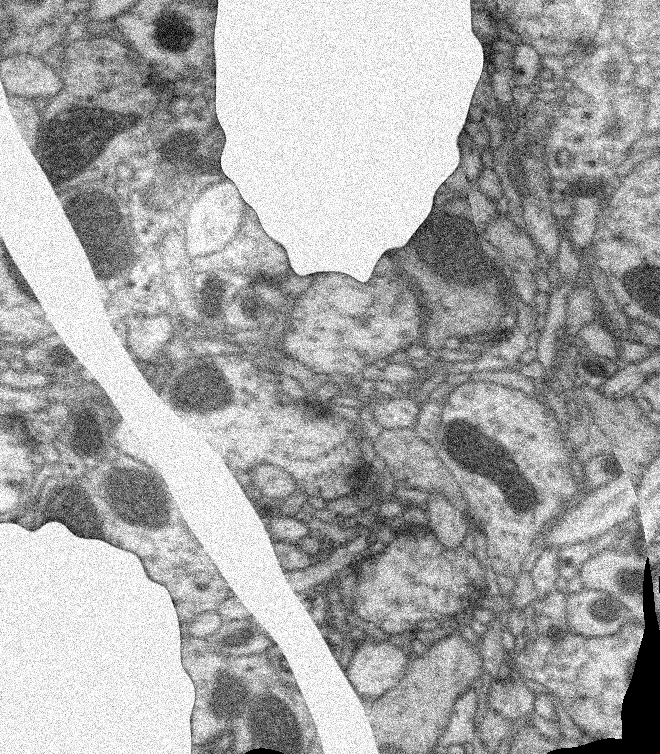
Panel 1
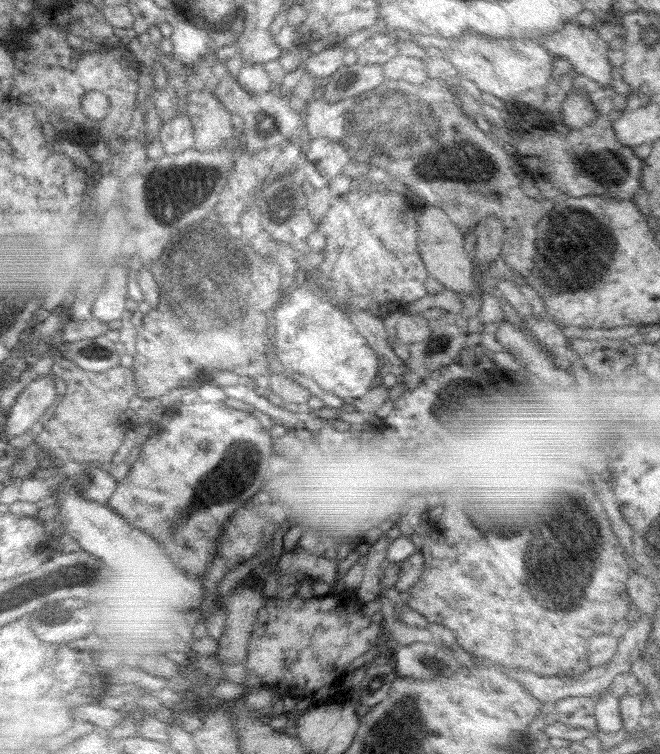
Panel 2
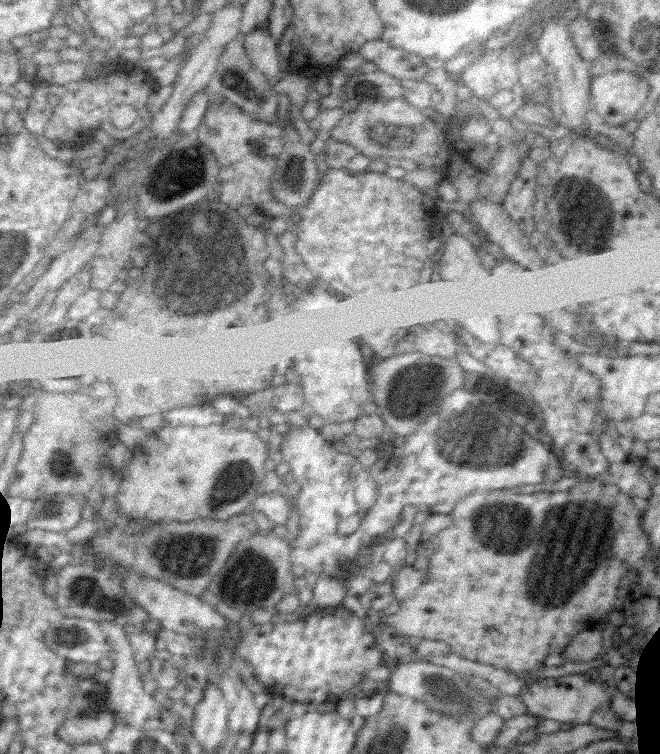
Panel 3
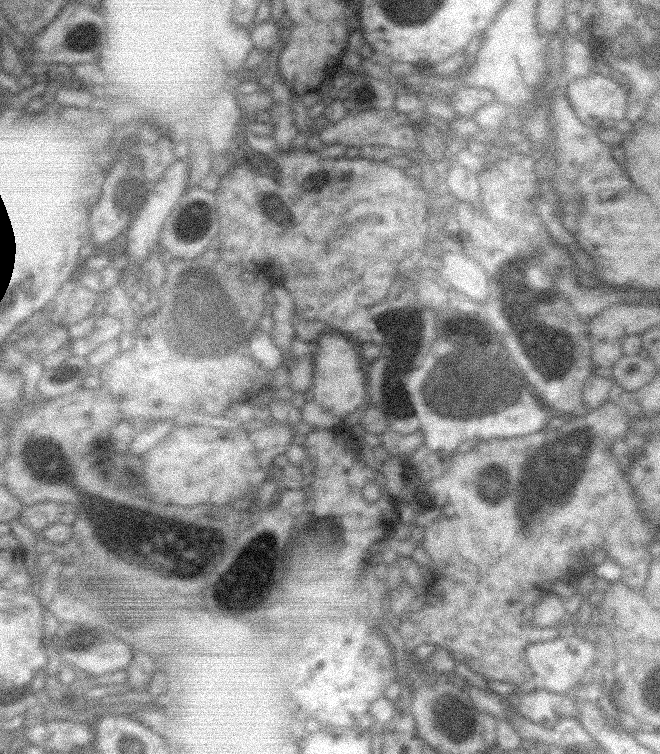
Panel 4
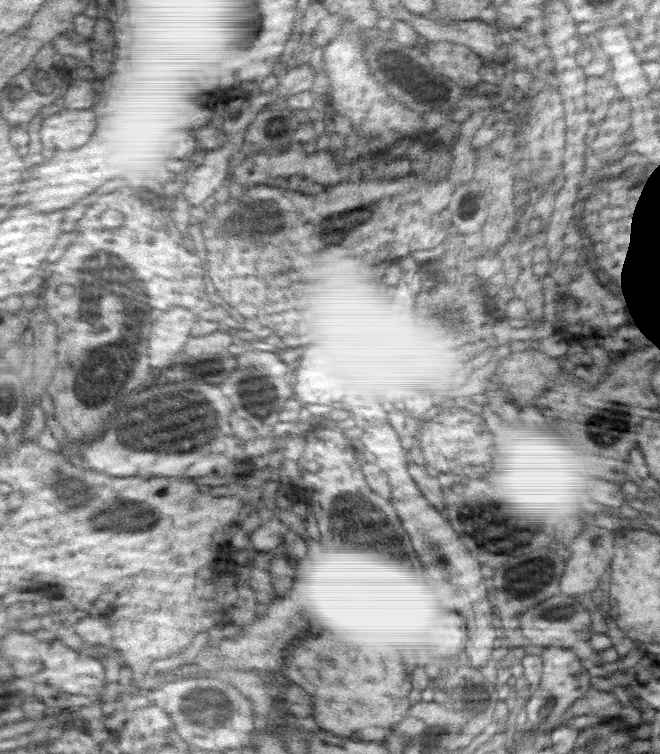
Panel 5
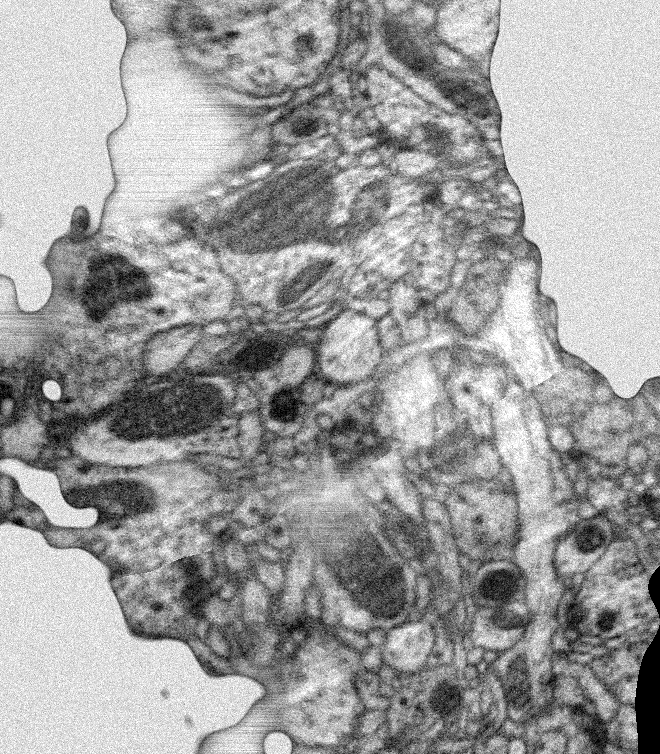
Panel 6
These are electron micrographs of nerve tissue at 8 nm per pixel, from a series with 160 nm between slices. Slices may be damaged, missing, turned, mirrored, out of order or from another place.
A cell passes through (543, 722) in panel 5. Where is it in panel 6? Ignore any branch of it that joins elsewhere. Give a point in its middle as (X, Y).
(520, 340)

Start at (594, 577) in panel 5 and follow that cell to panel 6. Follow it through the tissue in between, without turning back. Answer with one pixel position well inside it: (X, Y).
(579, 550)

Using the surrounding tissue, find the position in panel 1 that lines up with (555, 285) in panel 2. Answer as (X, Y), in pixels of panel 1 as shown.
(107, 260)

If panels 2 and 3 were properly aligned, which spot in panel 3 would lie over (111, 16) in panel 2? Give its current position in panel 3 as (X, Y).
(117, 27)

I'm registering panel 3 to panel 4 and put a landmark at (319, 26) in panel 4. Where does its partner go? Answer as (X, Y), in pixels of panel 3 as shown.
(323, 20)

